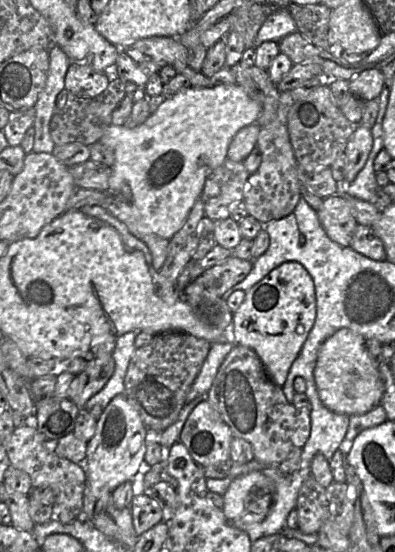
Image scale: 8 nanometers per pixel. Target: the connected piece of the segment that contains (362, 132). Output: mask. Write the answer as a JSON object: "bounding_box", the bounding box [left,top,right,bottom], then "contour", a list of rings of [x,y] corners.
{"bounding_box":[345,125,373,182],"contour":[[[358,125],[345,149],[348,158],[345,182],[352,182],[364,167],[373,145],[371,129]]]}

